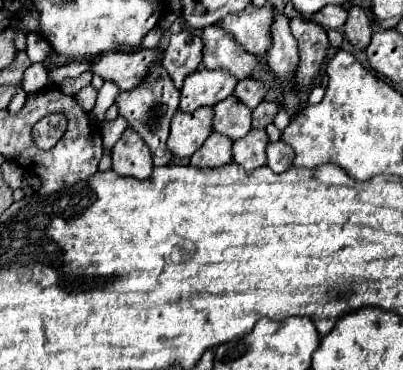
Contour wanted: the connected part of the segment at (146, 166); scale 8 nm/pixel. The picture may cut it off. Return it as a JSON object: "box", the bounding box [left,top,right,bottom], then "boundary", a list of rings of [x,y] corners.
{"box":[112,129,154,179],"boundary":[[[126,129],[112,149],[112,171],[122,177],[130,175],[136,179],[148,179],[152,167],[154,165],[148,145],[144,145],[144,141],[136,137],[132,129]]]}

